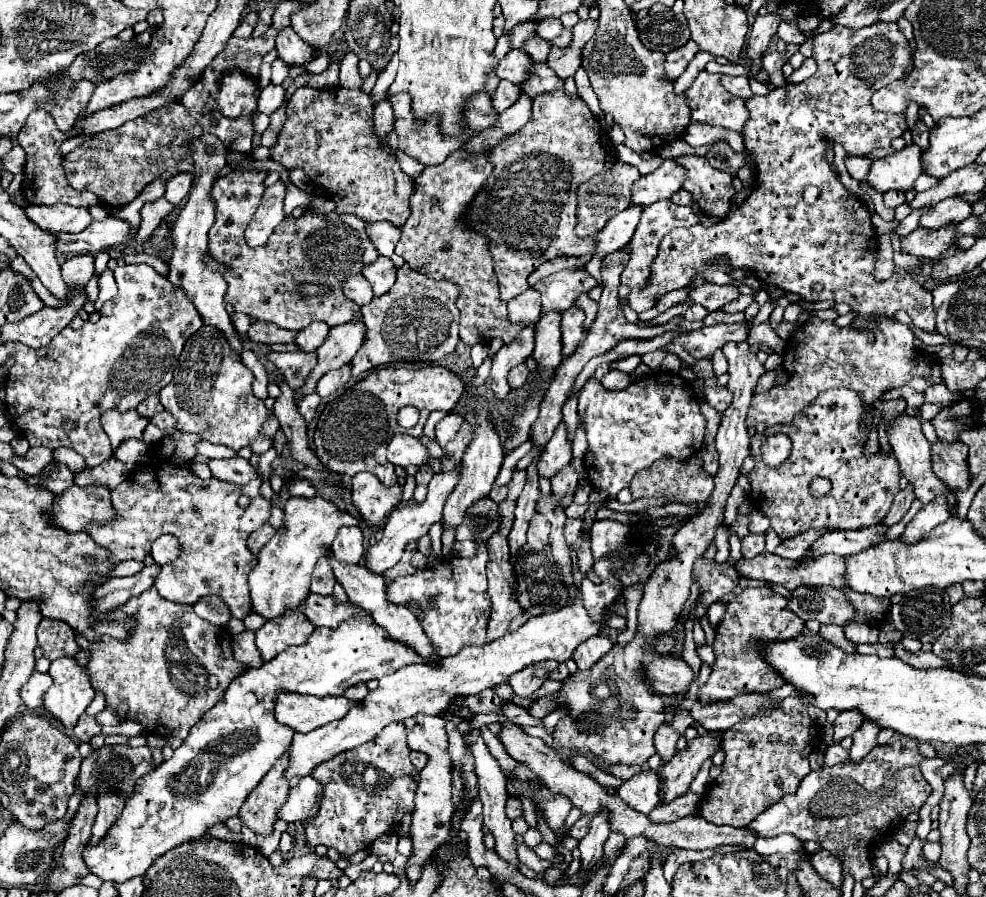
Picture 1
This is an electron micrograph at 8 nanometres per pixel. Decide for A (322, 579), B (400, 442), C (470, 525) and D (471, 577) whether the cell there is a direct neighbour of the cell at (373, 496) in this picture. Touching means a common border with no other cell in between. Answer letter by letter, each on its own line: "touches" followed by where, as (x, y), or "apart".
A: apart
B: apart
C: apart
D: apart

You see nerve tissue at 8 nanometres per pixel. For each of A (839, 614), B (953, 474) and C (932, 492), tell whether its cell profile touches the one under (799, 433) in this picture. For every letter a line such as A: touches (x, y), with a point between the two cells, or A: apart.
A: apart
B: apart
C: touches (897, 462)

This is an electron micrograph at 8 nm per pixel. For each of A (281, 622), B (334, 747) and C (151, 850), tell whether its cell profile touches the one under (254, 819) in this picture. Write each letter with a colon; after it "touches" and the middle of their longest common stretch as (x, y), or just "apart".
A: apart
B: touches (284, 770)
C: touches (257, 785)

